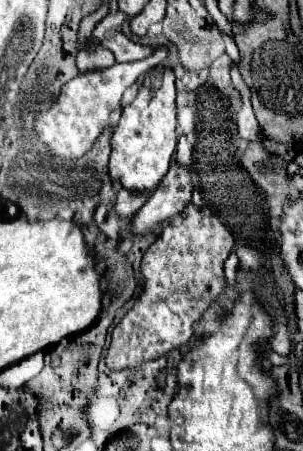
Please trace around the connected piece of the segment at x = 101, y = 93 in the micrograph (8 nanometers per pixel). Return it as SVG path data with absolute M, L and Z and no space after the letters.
M159 47L147 59L133 61L133 63L115 63L113 67L107 67L101 71L89 71L89 73L83 73L83 75L71 79L63 87L55 105L49 111L37 115L35 131L39 135L39 141L43 141L47 145L51 155L57 155L63 159L79 159L83 153L87 153L91 149L93 141L101 135L101 131L107 129L107 125L111 125L109 107L119 105L121 93L129 85L133 85L141 73L147 73L151 67L159 65L163 59L167 59L167 53L169 53L167 47Z

